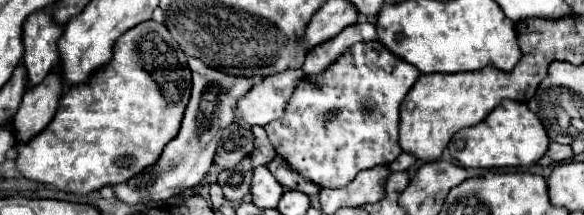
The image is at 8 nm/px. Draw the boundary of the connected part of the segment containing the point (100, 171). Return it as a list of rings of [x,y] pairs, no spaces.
[[[154,20],[142,22],[130,28],[116,42],[114,56],[104,68],[100,68],[86,84],[70,88],[60,98],[52,122],[30,142],[18,146],[16,166],[28,180],[52,184],[58,190],[80,196],[86,196],[102,186],[126,182],[140,174],[146,166],[156,164],[164,146],[178,134],[190,100],[190,88],[190,68],[178,42],[170,36],[164,24]]]

